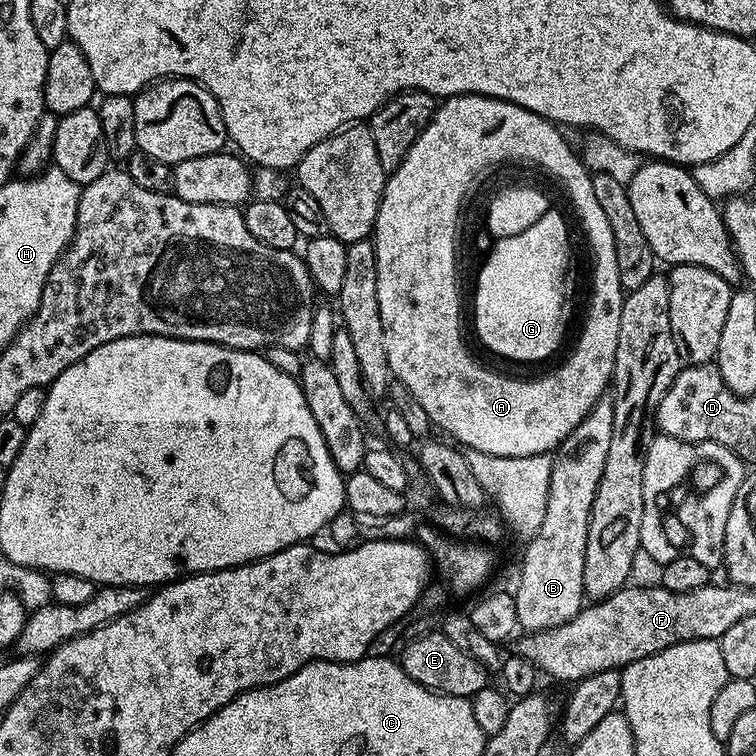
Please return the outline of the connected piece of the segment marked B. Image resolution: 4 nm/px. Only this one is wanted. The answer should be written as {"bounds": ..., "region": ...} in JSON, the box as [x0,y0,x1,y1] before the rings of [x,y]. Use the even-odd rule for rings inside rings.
{"bounds":[514,394,614,633],"region":[[[605,394],[598,398],[598,402],[594,402],[594,406],[586,414],[586,418],[582,418],[582,422],[578,422],[578,426],[574,426],[574,430],[570,435],[560,443],[559,448],[555,449],[552,456],[552,469],[550,470],[550,490],[546,498],[546,518],[542,518],[542,526],[538,526],[538,530],[534,534],[534,538],[527,541],[524,552],[524,561],[520,564],[520,581],[514,587],[514,595],[516,605],[518,606],[518,622],[520,628],[525,633],[541,632],[547,628],[557,628],[566,622],[570,622],[570,618],[574,618],[580,613],[581,608],[585,607],[586,597],[584,594],[584,579],[582,578],[582,570],[586,566],[586,534],[590,530],[590,514],[594,506],[594,494],[598,490],[598,482],[602,478],[602,470],[606,470],[606,454],[610,454],[610,437],[614,435],[614,402],[611,395]]]}

